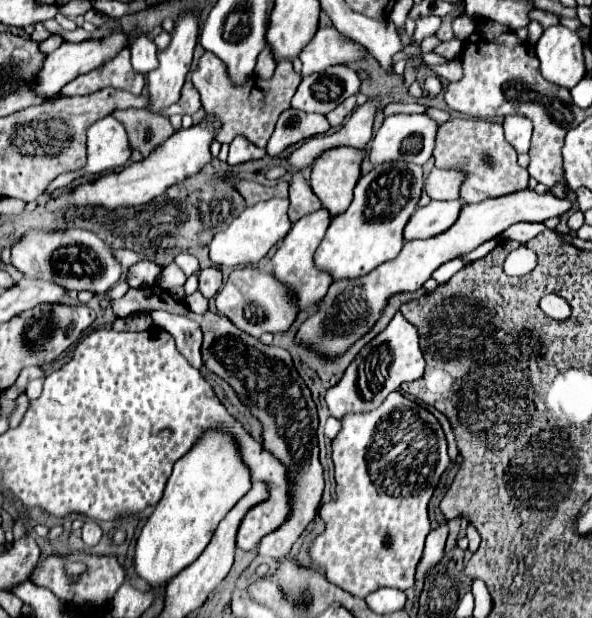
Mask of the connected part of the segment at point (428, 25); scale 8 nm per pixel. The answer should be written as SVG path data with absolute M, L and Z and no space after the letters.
M426 16L416 20L416 32L414 32L414 46L420 48L422 40L428 36L434 36L438 32L438 28L442 26L442 18L438 16Z

